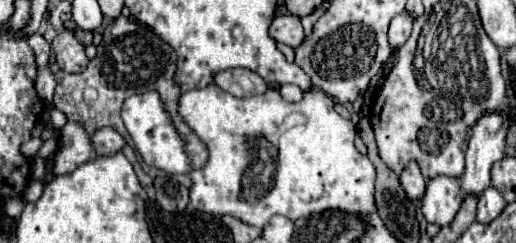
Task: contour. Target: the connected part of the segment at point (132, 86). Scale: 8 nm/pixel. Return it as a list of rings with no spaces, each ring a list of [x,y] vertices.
[[[118,16],[112,24],[108,24],[102,44],[98,46],[96,58],[90,60],[88,68],[82,74],[66,74],[58,70],[56,76],[56,90],[54,90],[54,108],[64,112],[68,122],[78,122],[84,126],[84,130],[92,136],[92,132],[110,126],[118,130],[128,144],[132,144],[122,118],[120,118],[120,108],[126,98],[134,94],[146,94],[150,90],[160,94],[160,100],[170,114],[170,120],[178,134],[182,136],[184,150],[190,158],[192,168],[202,168],[208,160],[208,150],[200,140],[196,140],[196,134],[180,120],[178,116],[178,98],[180,98],[180,84],[176,82],[176,72],[178,72],[178,56],[172,50],[170,44],[166,44],[160,36],[156,36],[150,28],[146,28],[140,22],[134,22],[130,18]]]

